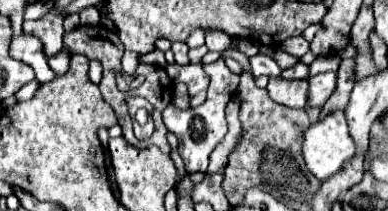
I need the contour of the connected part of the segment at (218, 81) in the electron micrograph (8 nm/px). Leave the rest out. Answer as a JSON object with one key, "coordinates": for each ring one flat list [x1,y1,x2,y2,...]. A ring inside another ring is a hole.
{"coordinates":[[217,59,215,63,207,65,205,73,209,75,211,83,209,83,209,89,207,89,207,101,203,105,199,105,195,109,189,109,191,115,187,115,187,111,179,111,175,105,165,107,165,111,163,111,163,123,165,123,165,127,169,131,173,131,177,135,177,139,179,139,179,155,181,155,181,159,185,163,187,173,193,173,193,171,203,171,205,173,207,171,211,151,223,141,223,137,227,133,225,107,227,107,229,99,235,95,237,83,239,83,239,77,229,71,229,67,225,65,223,59],[233,83,235,83,235,89,233,89],[173,115,175,115,175,119,173,119]]}

